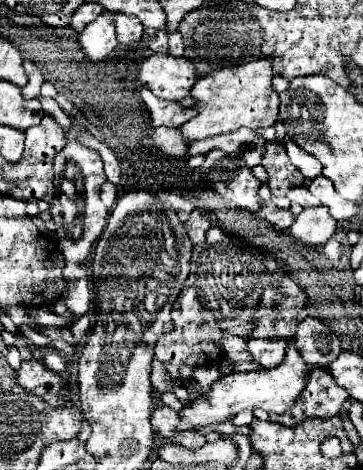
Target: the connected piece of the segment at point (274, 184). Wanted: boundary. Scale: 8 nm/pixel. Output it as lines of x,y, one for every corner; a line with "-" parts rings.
267,142
261,158
261,166
267,172
267,186
271,196
287,196
287,192
295,186
303,184
303,174
289,162
285,154
285,146
277,142

